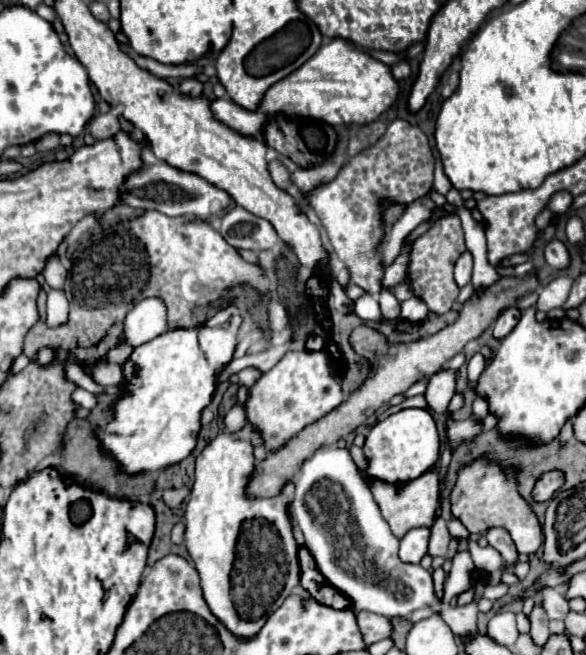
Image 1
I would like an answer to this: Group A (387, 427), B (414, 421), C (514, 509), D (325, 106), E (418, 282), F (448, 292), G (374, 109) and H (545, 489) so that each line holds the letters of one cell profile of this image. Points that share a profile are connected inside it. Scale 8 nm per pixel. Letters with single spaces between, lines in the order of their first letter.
A B
C
D G
E F
H

